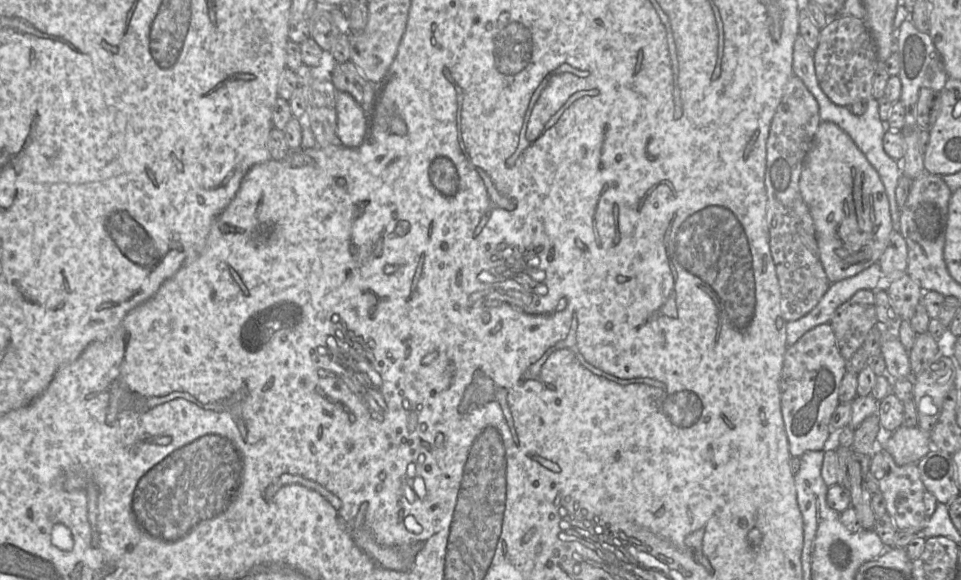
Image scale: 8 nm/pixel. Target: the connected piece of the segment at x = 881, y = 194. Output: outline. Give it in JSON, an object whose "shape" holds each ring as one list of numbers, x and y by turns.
{"shape":[[820,123,805,158,799,186,812,217,820,260,830,283,878,263,894,230,885,188,864,154,835,123]]}

